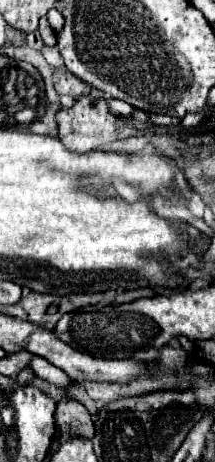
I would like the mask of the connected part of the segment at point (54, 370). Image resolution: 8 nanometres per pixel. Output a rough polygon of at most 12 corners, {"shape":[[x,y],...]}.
{"shape":[[34,357],[30,367],[40,379],[56,387],[68,387],[72,381],[62,369],[42,357]]}

